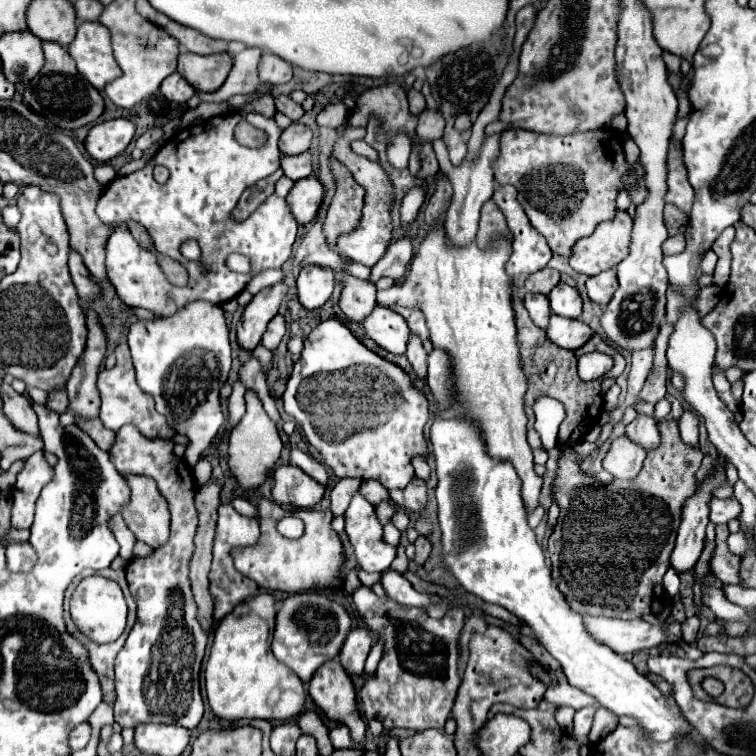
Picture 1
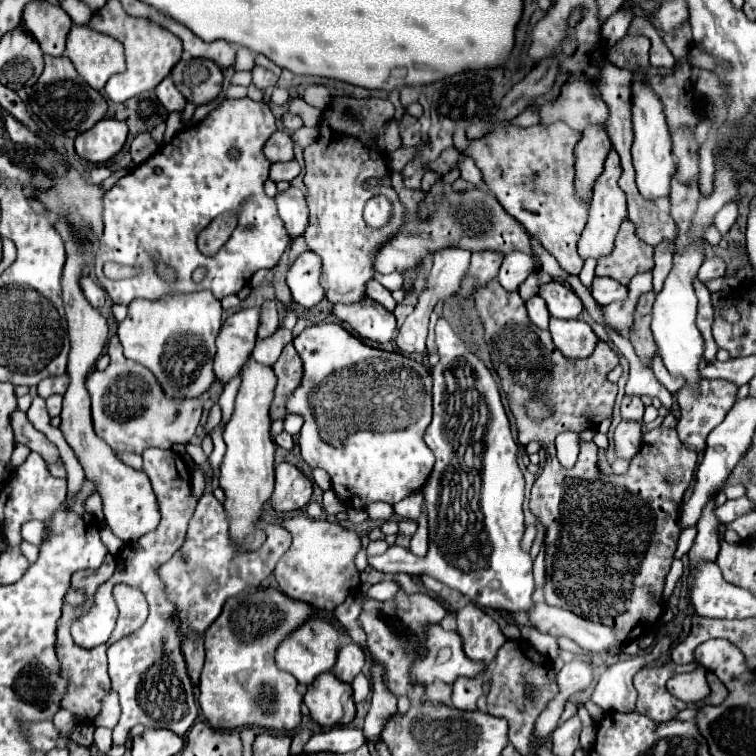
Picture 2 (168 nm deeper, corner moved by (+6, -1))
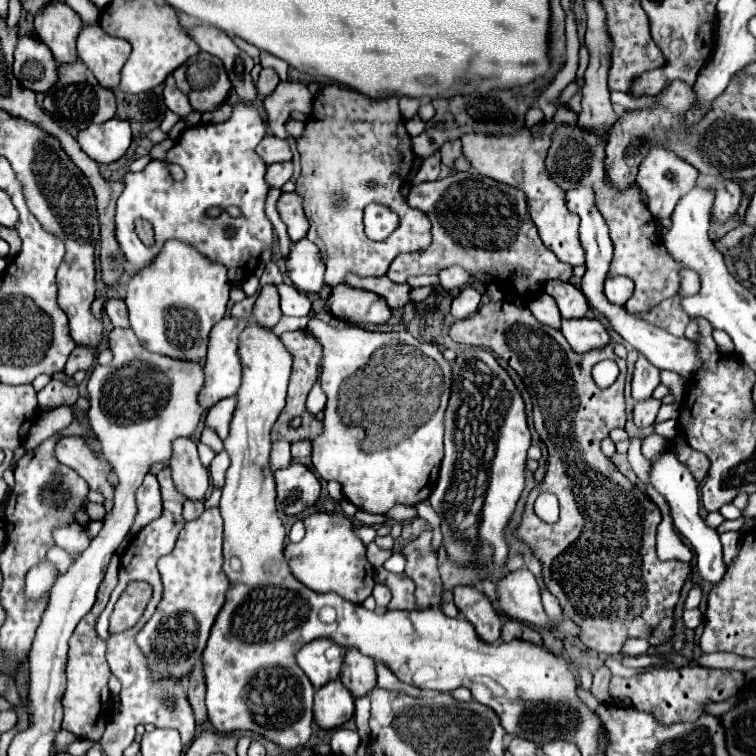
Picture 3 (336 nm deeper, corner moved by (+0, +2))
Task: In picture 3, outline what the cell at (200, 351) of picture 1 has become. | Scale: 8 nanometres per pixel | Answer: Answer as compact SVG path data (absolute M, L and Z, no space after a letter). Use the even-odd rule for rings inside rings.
M168 240L156 260L128 284L126 306L130 312L130 328L146 350L204 366L208 334L226 314L228 290L230 282L222 264L206 260L184 242Z

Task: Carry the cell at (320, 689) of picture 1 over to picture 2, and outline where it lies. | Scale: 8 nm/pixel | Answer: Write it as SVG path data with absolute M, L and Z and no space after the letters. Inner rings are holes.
M324 673L308 685L304 703L310 709L312 721L322 727L348 725L356 715L352 687L344 681L338 681L332 673Z

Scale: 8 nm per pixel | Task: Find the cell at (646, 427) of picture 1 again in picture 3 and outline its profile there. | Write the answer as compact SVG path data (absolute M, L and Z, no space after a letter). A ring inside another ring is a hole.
M640 356L636 362L634 376L632 376L632 398L636 402L652 398L652 392L656 390L658 384L660 384L658 368L654 368L644 356Z

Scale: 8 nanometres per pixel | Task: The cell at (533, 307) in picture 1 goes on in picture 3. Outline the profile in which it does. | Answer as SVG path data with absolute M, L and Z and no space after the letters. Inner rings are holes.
M538 292L536 296L530 298L528 308L532 310L532 314L536 316L538 322L550 326L550 328L558 328L560 326L560 312L556 310L556 302L552 302L552 298L544 292Z

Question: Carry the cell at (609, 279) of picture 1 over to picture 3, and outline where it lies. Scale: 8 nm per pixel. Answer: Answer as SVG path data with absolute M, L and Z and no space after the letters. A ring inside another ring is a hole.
M614 276L608 278L604 284L604 294L612 304L624 306L626 300L632 296L634 292L634 282L628 276Z

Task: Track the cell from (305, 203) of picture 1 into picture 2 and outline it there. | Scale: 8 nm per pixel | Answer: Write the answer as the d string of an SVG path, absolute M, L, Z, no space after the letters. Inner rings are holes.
M290 187L276 195L278 215L284 221L286 233L290 239L296 239L308 227L308 209L306 209L306 195L304 191Z

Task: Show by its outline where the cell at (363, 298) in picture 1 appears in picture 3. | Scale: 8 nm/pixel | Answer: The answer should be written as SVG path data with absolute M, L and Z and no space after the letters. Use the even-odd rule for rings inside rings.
M340 86L322 88L314 98L314 108L306 122L304 134L298 138L298 152L302 160L302 174L296 180L296 192L304 198L304 212L310 220L310 230L306 238L320 248L322 260L326 264L328 286L344 284L344 276L348 272L354 272L358 276L384 276L390 262L398 254L418 252L430 246L432 224L428 216L418 208L412 208L400 194L400 188L412 170L414 152L410 148L410 136L404 128L404 118L398 110L398 96L368 98L360 92ZM370 180L376 180L376 188L368 188ZM370 202L386 204L400 214L400 226L384 242L372 242L364 234L362 212Z

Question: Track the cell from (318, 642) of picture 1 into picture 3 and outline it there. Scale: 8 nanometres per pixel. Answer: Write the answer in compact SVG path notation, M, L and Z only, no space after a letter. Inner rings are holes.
M316 638L296 652L296 664L304 670L314 688L336 680L342 660L342 646L330 638Z

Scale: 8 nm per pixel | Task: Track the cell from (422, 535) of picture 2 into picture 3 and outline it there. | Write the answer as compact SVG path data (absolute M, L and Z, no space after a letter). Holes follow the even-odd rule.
M426 528L404 550L408 560L404 574L416 584L416 600L422 608L438 608L442 600L442 582L437 566L437 553L432 548L432 528Z

